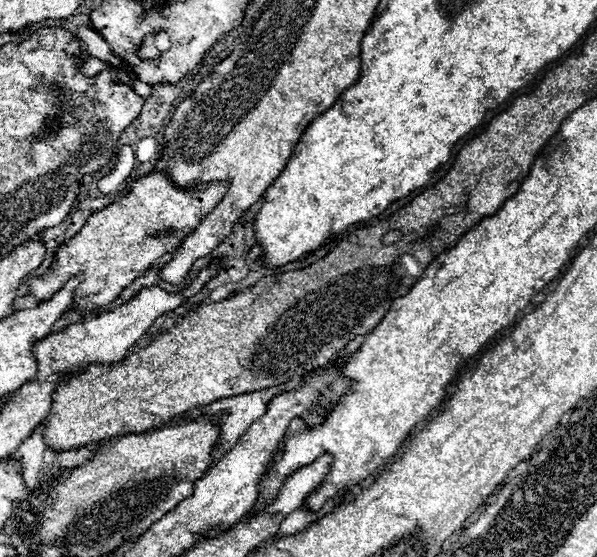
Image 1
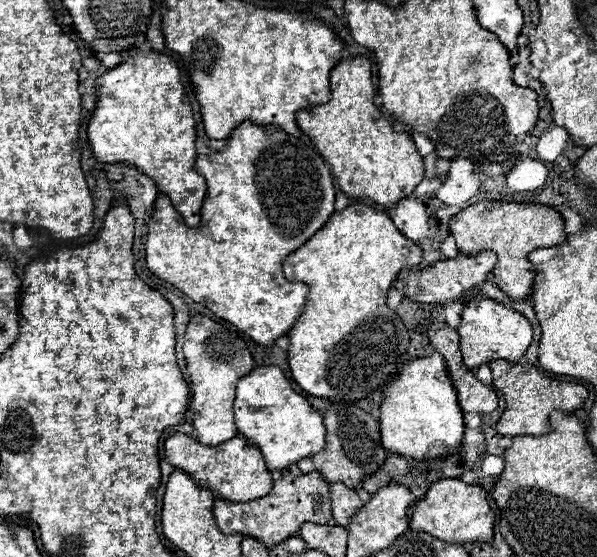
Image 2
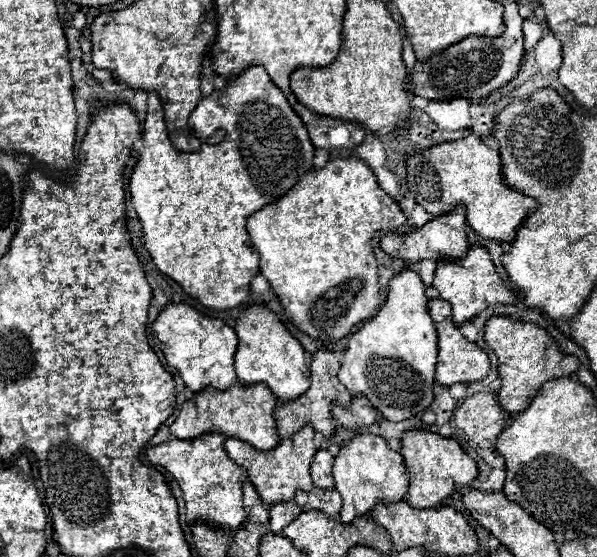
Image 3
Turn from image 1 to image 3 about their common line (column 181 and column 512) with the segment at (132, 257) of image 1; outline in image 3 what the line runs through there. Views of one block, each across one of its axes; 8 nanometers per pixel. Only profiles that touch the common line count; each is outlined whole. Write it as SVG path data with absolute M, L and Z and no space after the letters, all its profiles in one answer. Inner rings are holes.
M468 136L456 142L444 142L428 150L414 152L406 160L406 182L416 202L432 216L450 214L456 206L466 206L470 228L496 242L514 242L516 230L538 210L538 202L512 190L502 176L502 162L498 150L488 148L478 136Z

